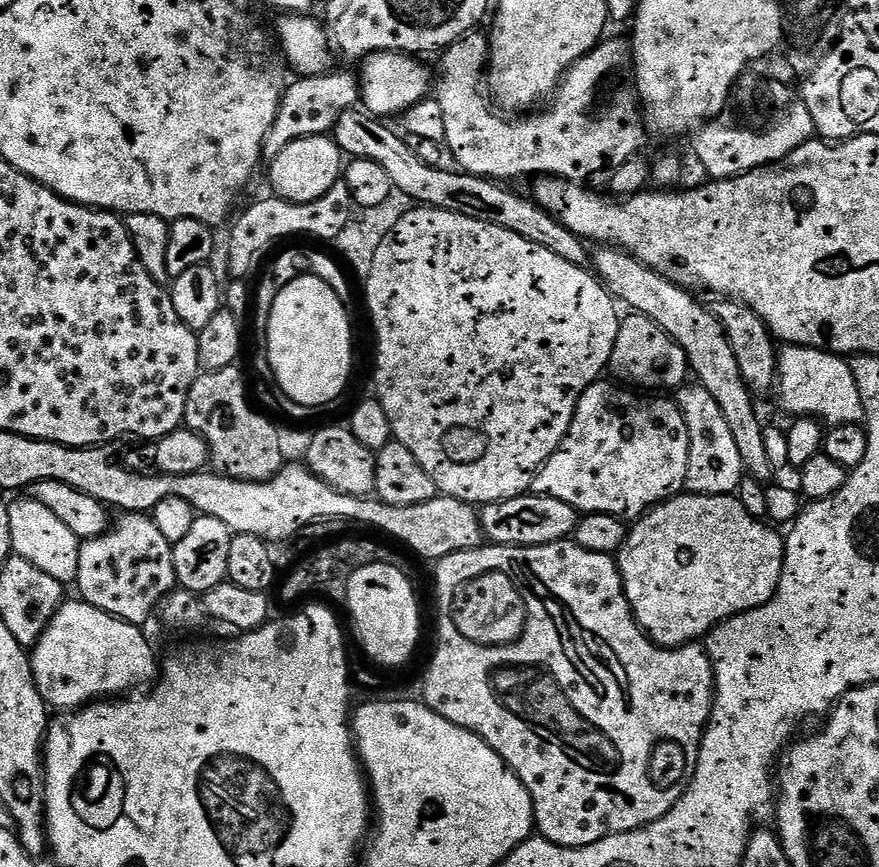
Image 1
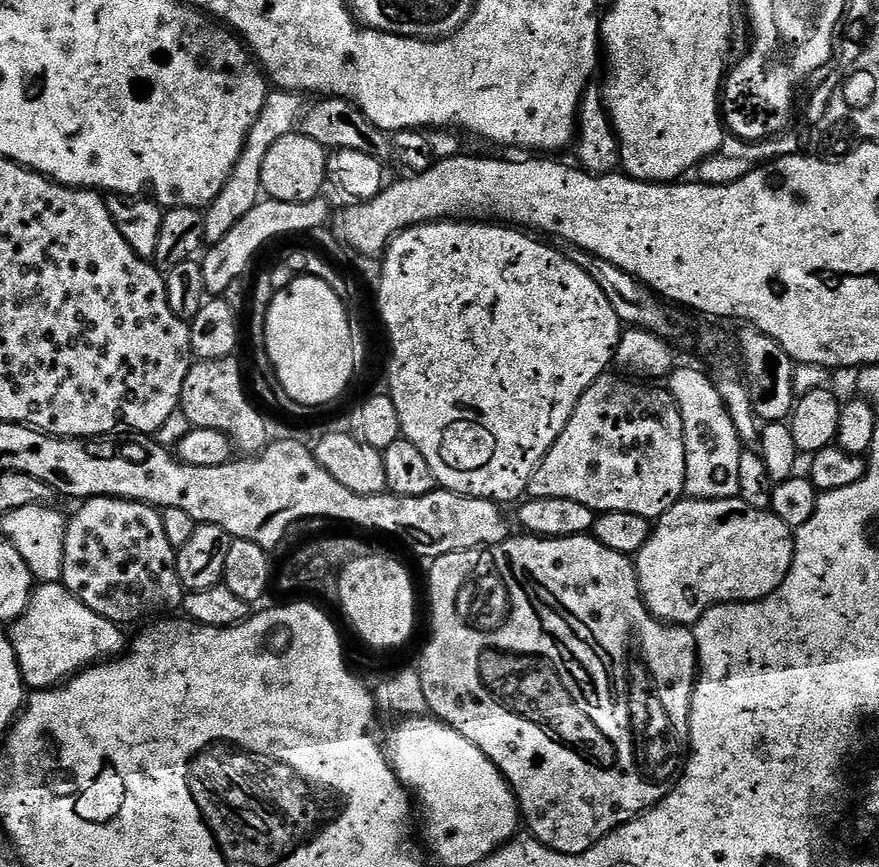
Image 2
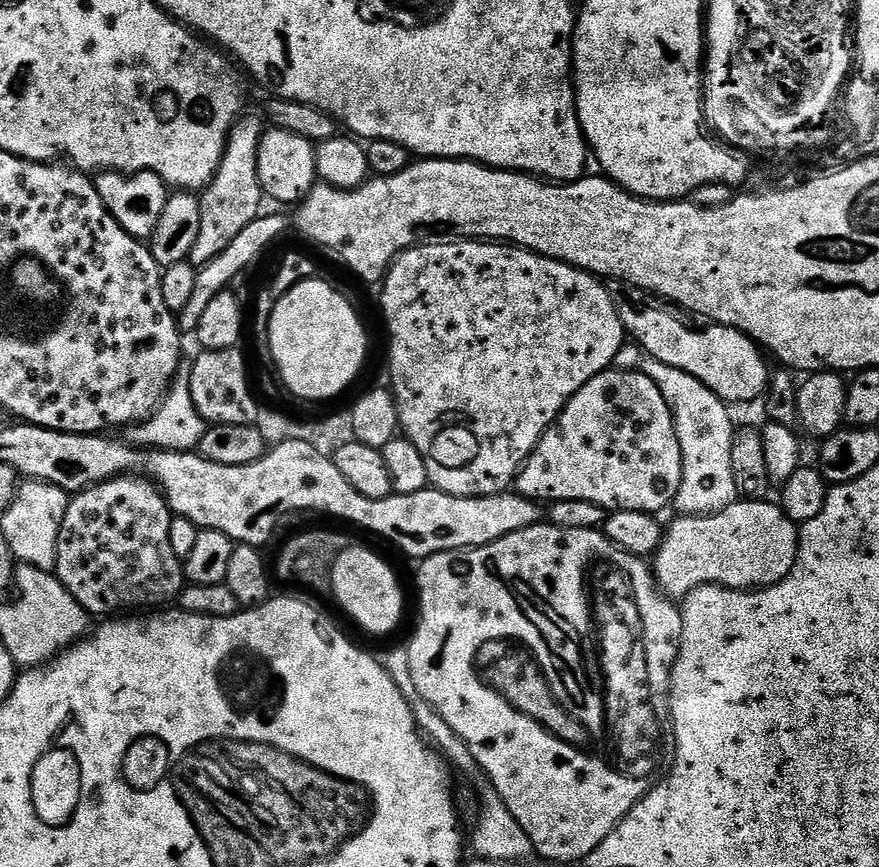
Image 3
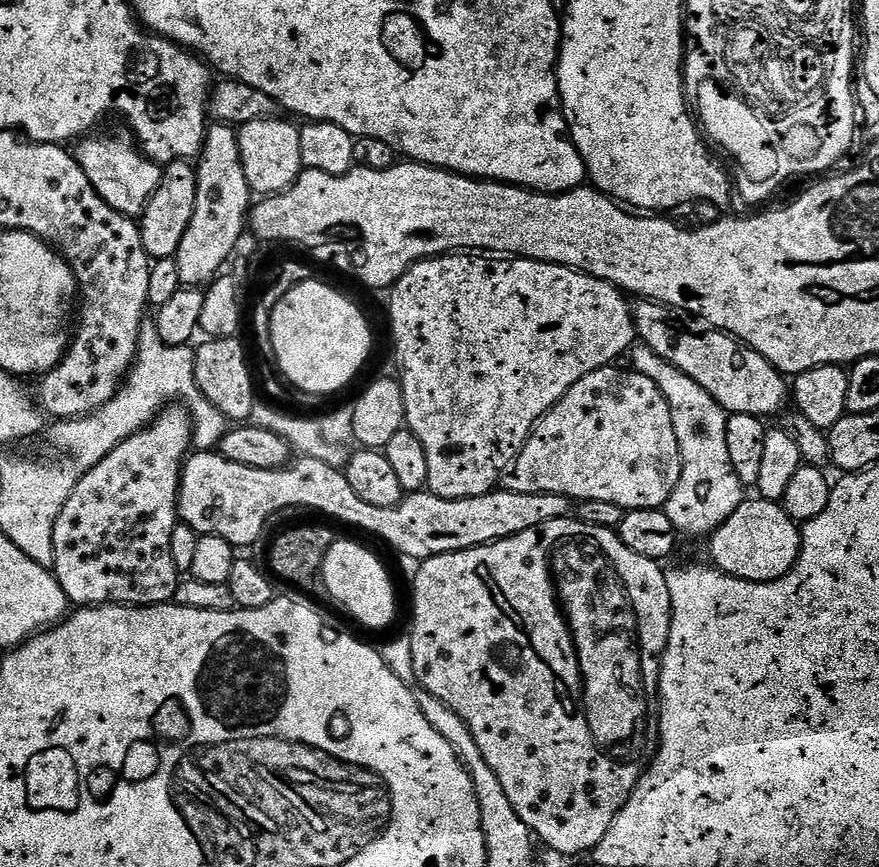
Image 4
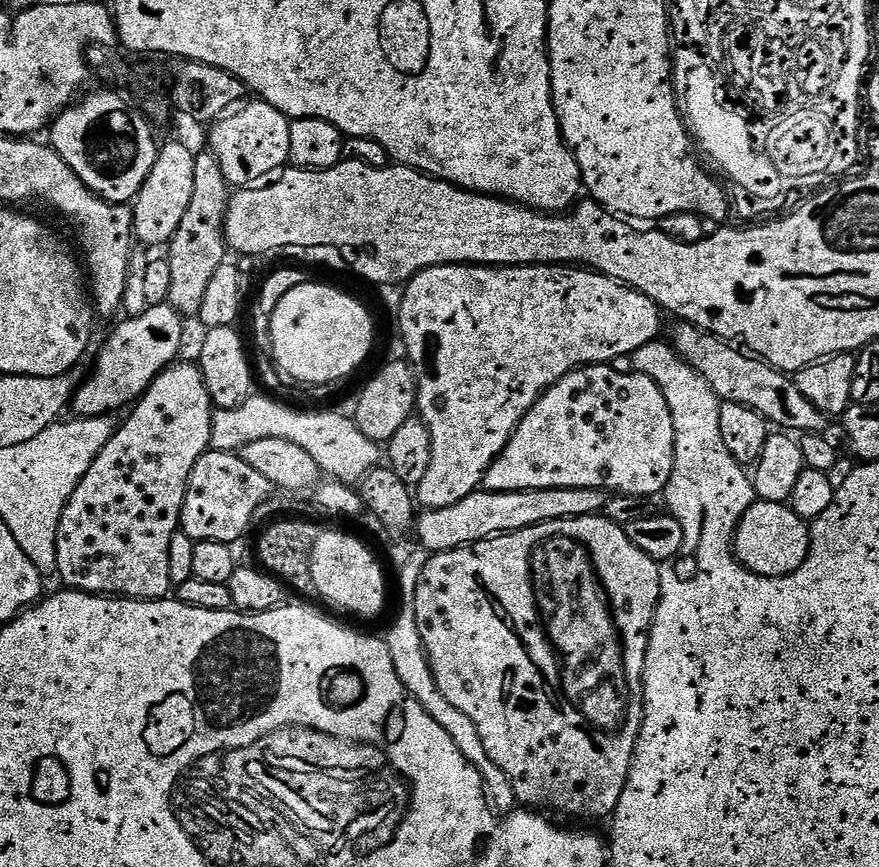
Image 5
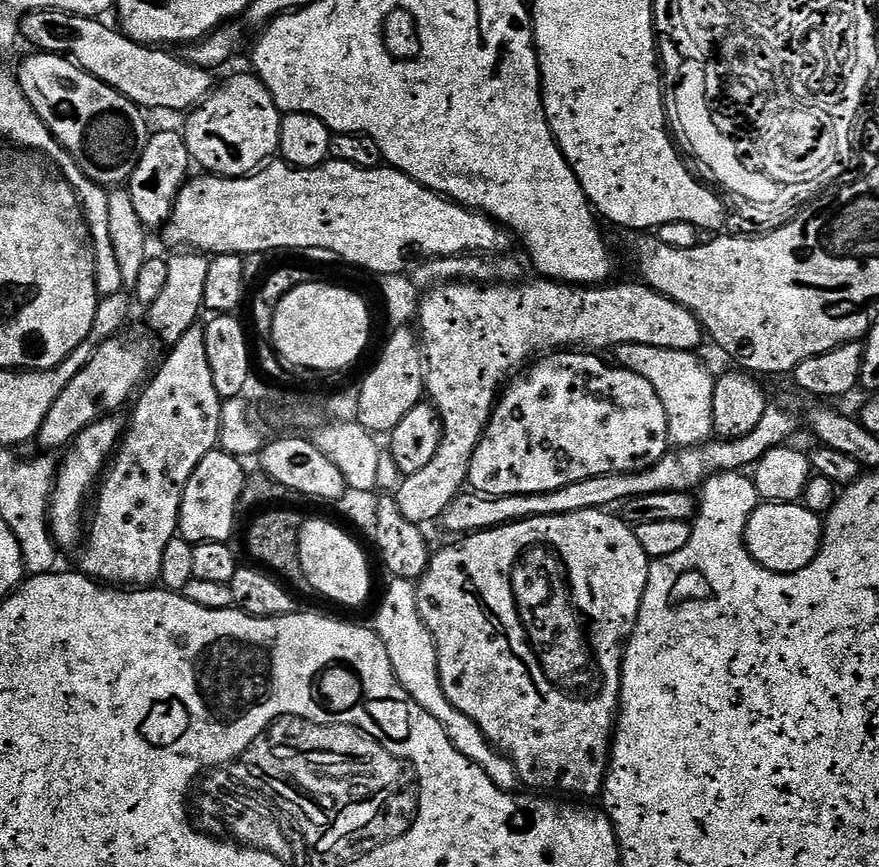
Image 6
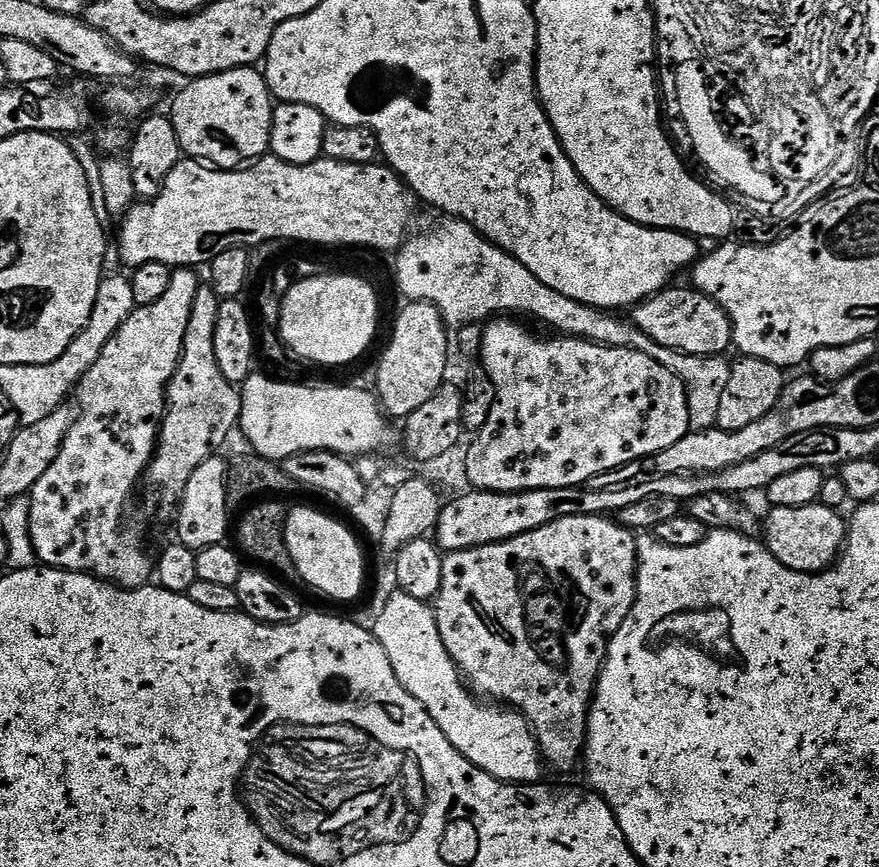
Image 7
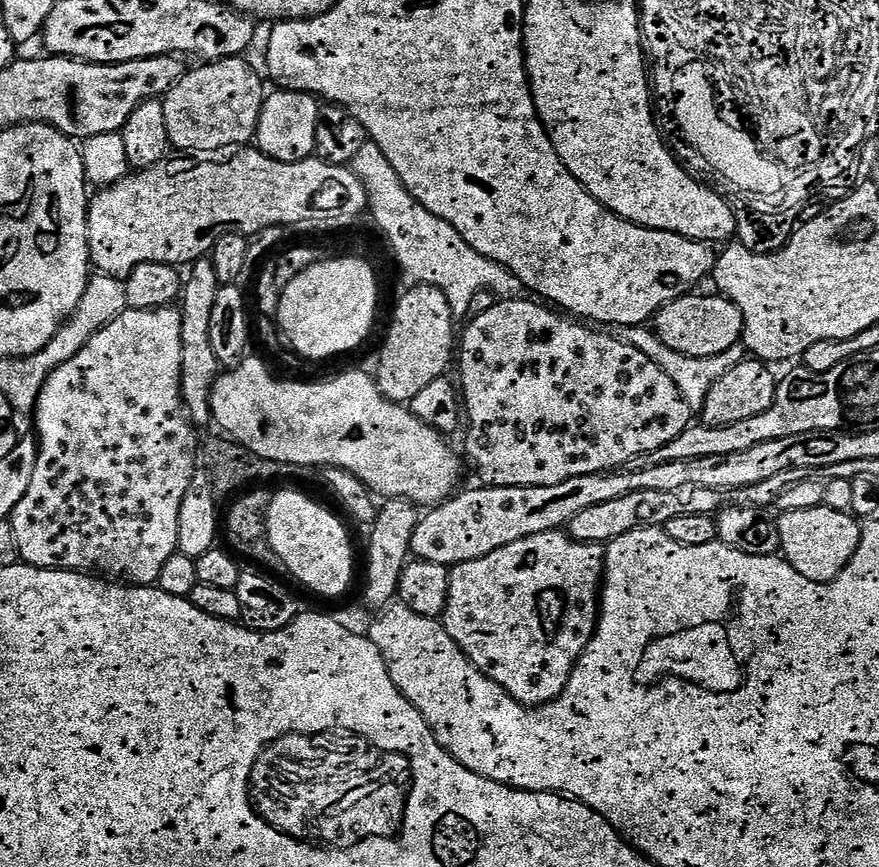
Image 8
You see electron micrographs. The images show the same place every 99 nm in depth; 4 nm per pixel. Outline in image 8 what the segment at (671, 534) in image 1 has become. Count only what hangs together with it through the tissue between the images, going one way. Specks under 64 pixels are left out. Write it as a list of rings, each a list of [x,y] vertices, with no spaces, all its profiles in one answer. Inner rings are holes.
[[[823,506],[810,510],[794,510],[785,512],[776,520],[780,535],[780,552],[802,578],[810,578],[810,582],[830,582],[842,574],[842,570],[854,558],[854,550],[858,550],[858,542],[862,524],[857,517],[838,510],[830,510]]]

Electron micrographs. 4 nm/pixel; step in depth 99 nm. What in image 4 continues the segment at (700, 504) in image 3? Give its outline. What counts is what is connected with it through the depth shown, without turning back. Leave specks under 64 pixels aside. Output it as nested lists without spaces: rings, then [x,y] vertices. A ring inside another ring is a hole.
[[[636,346],[631,349],[631,356],[631,371],[650,378],[650,382],[654,382],[654,386],[658,386],[658,390],[662,390],[662,394],[670,406],[674,434],[678,434],[680,461],[684,465],[682,474],[678,478],[678,486],[674,486],[674,490],[662,510],[668,515],[670,522],[674,522],[677,533],[684,535],[685,532],[688,536],[711,537],[716,528],[722,522],[726,522],[726,518],[730,518],[730,514],[734,514],[734,510],[738,510],[738,506],[746,499],[745,489],[740,483],[738,474],[734,474],[734,466],[730,466],[730,454],[726,450],[726,422],[729,413],[725,412],[724,407],[717,400],[710,398],[710,394],[706,394],[706,390],[702,390],[702,386],[698,386],[698,382],[694,382],[694,378],[690,378],[690,374],[682,374],[682,370],[670,366],[670,362],[658,358],[658,354],[654,354],[654,350]]]

